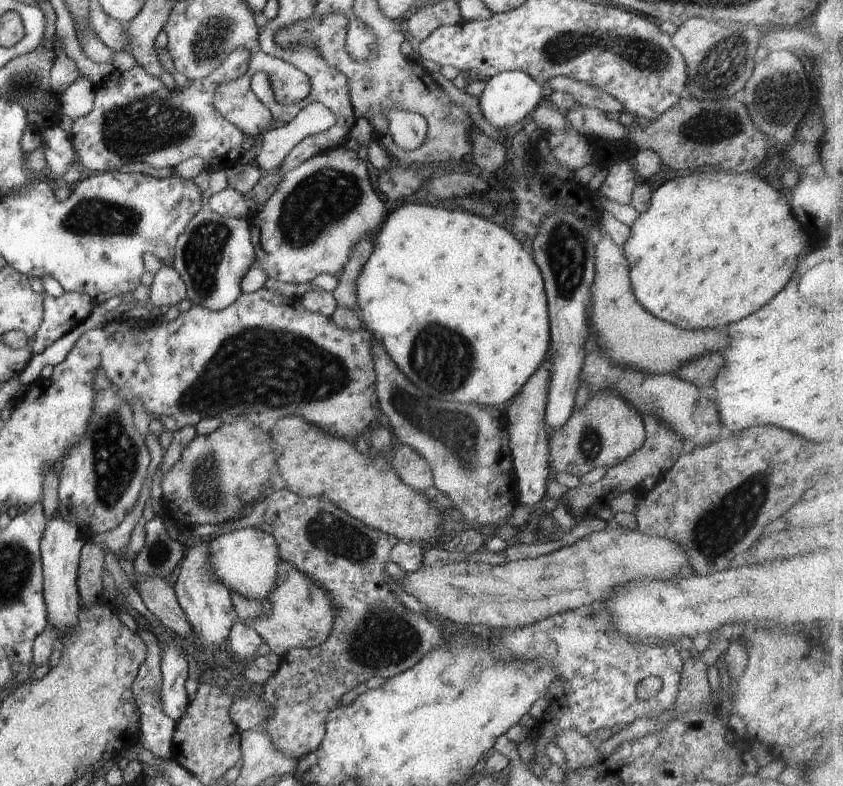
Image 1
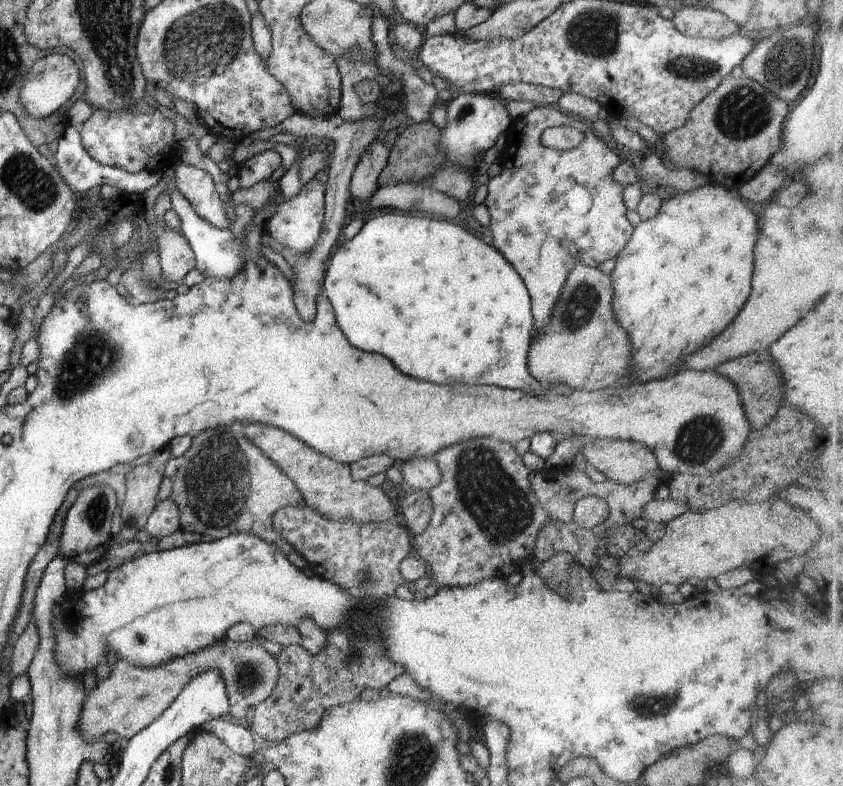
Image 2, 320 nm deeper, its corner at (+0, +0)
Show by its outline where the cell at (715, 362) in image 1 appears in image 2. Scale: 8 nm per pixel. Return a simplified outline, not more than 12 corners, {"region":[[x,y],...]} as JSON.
{"region":[[767,351],[715,368],[740,393],[751,428],[785,403],[783,374]]}

